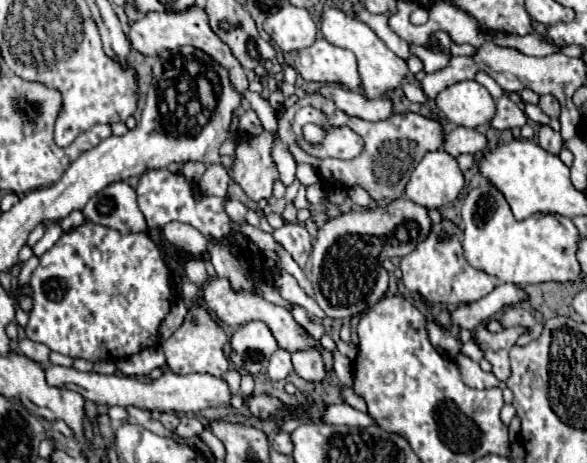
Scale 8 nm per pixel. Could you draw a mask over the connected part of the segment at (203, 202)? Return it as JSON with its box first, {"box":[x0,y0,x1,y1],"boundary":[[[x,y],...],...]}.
{"box":[136,168,230,240],"boundary":[[[166,168],[156,172],[146,172],[138,182],[136,194],[138,194],[138,206],[146,216],[146,222],[150,228],[162,228],[168,222],[176,220],[176,222],[194,226],[208,240],[224,238],[230,234],[230,218],[222,208],[222,200],[214,196],[202,196],[198,186],[186,182],[182,174],[172,174]]]}

